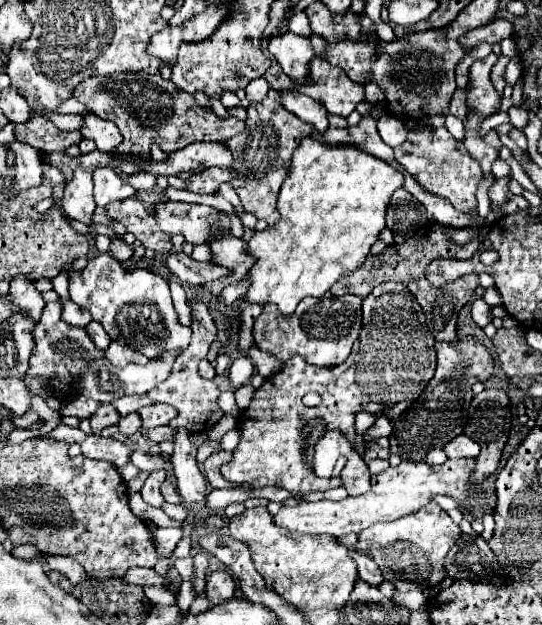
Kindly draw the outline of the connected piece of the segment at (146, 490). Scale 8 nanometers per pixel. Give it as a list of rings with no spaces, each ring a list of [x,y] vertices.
[[[152,471],[152,473],[150,473],[150,477],[146,479],[146,483],[144,483],[142,491],[140,491],[140,495],[142,495],[142,499],[144,499],[146,503],[150,503],[150,505],[154,505],[154,507],[162,507],[164,499],[162,499],[162,495],[160,495],[160,483],[162,483],[164,479],[166,479],[166,471]]]

